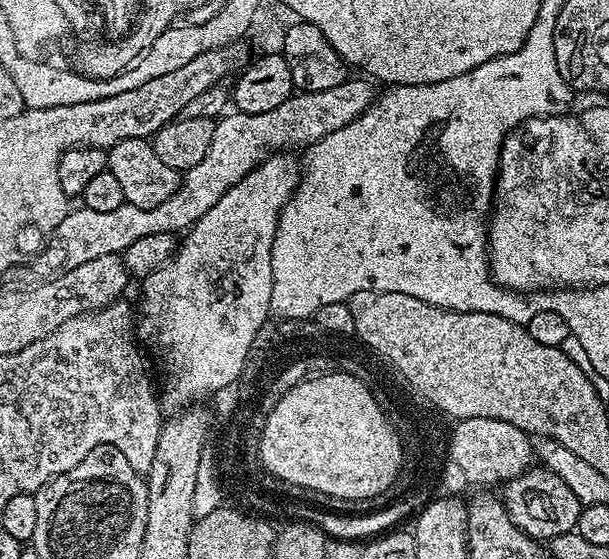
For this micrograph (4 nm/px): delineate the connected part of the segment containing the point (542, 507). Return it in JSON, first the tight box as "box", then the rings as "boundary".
{"box":[500,466,583,542],"boundary":[[[543,466],[531,467],[516,478],[505,481],[502,490],[500,499],[512,522],[516,522],[516,526],[520,526],[520,530],[524,530],[524,534],[528,534],[532,539],[551,542],[558,535],[577,529],[583,505],[576,495],[572,494],[571,487],[549,469]]]}

